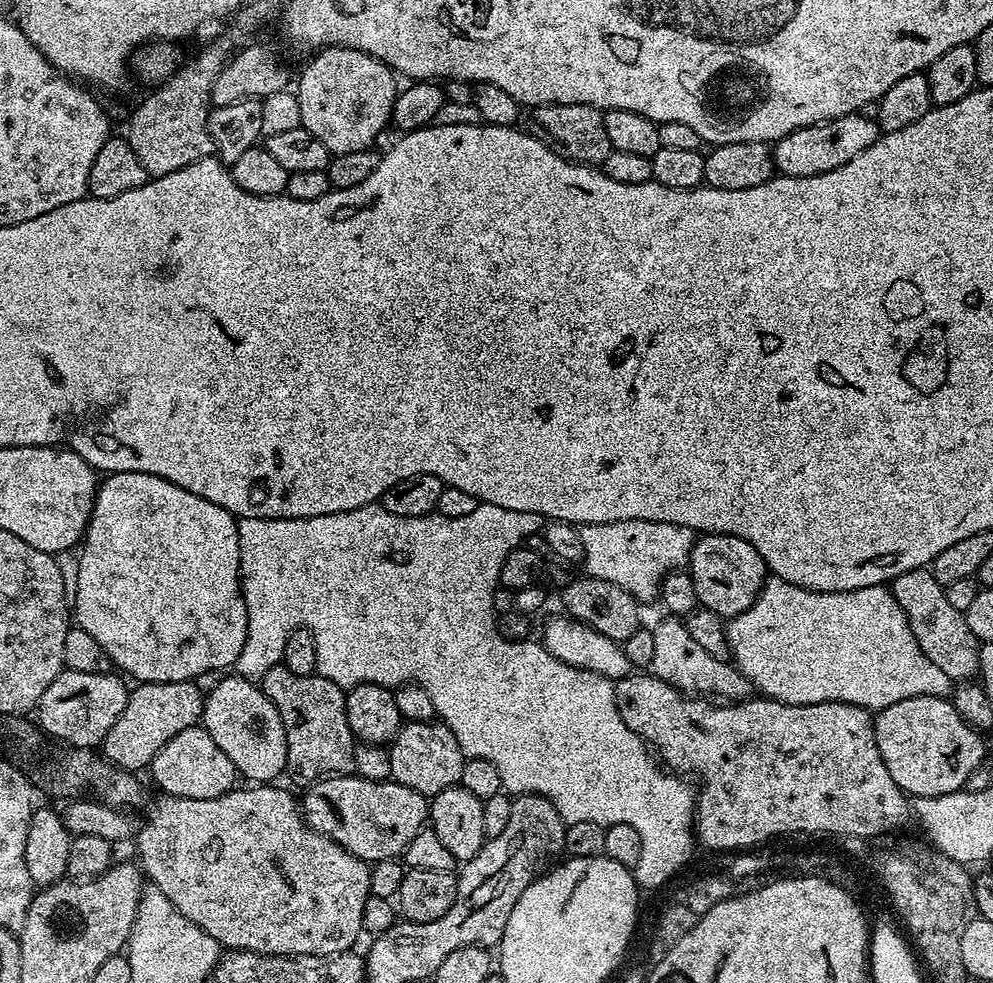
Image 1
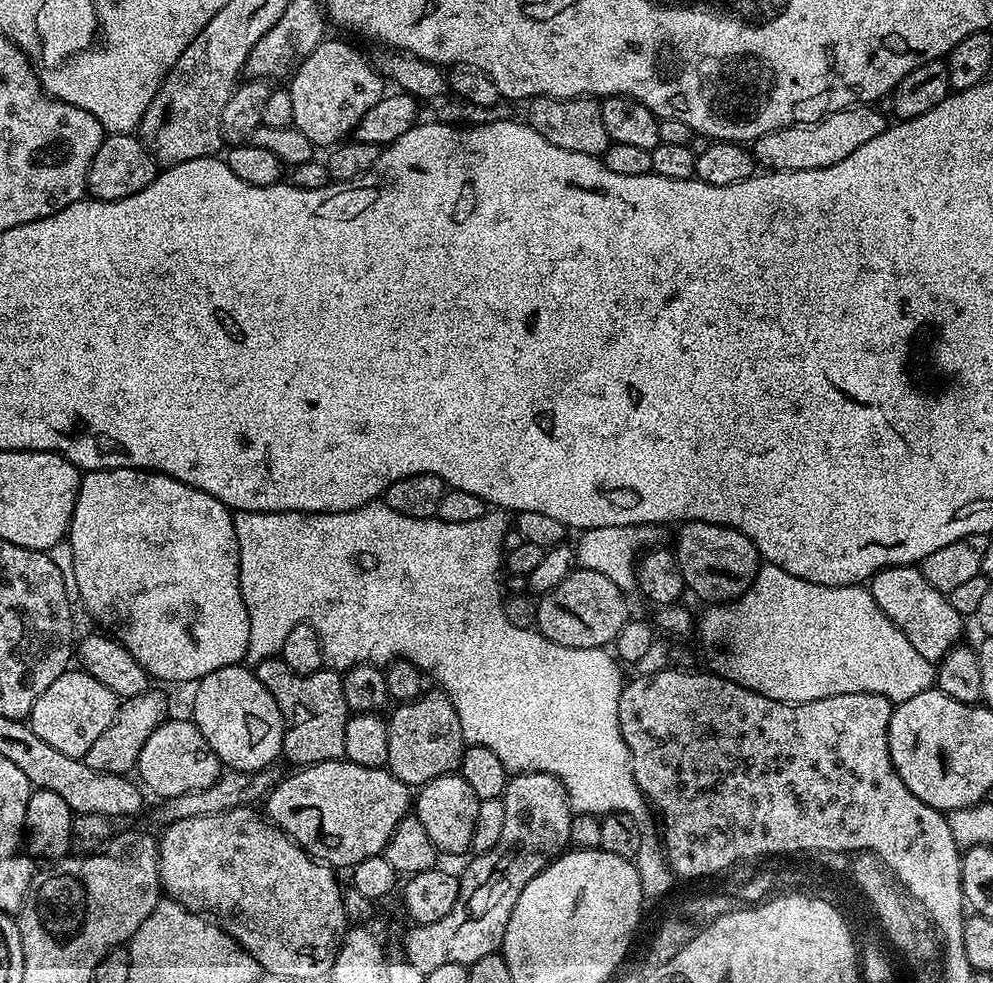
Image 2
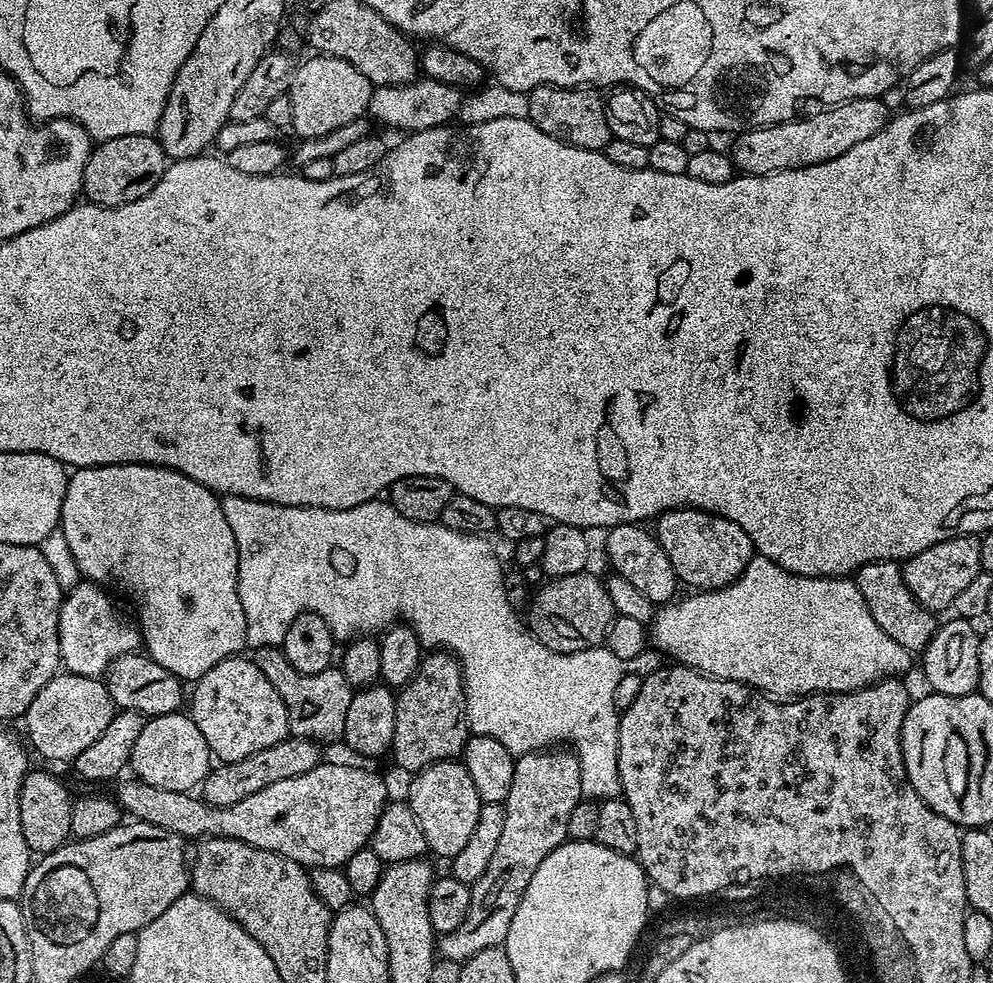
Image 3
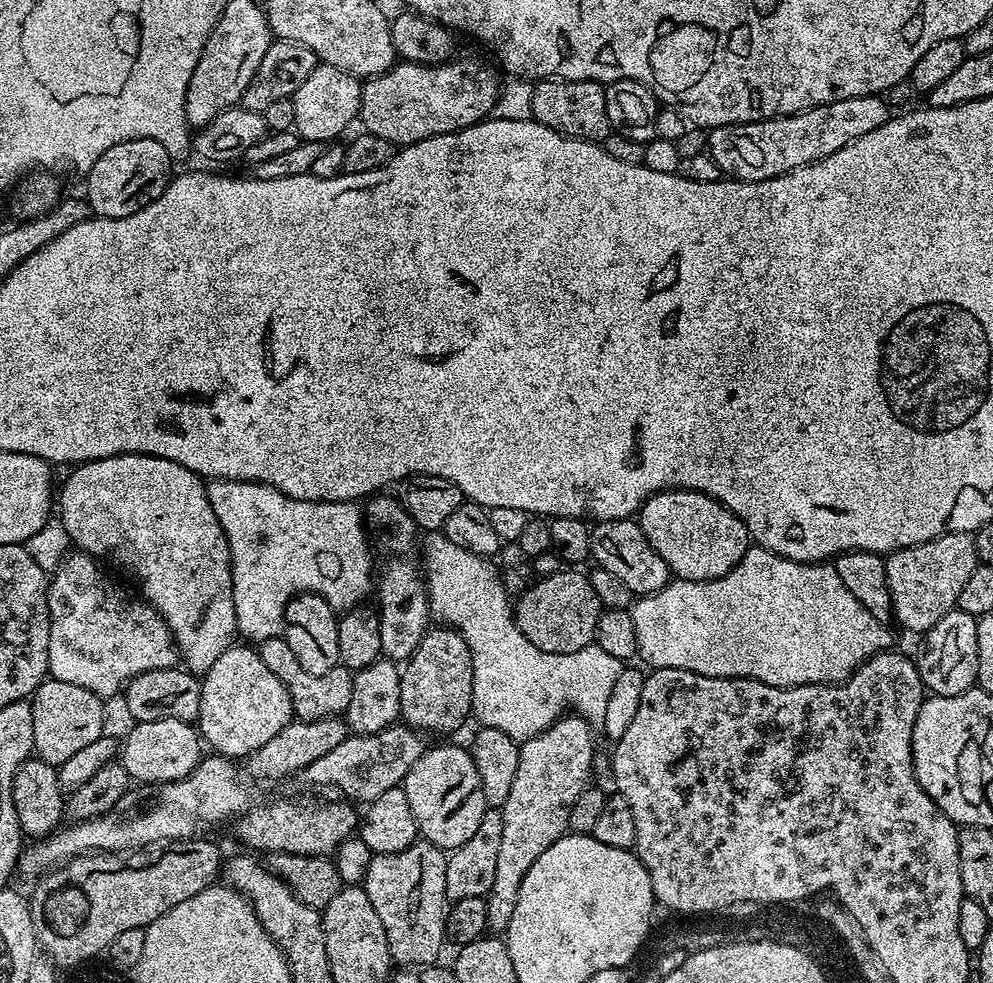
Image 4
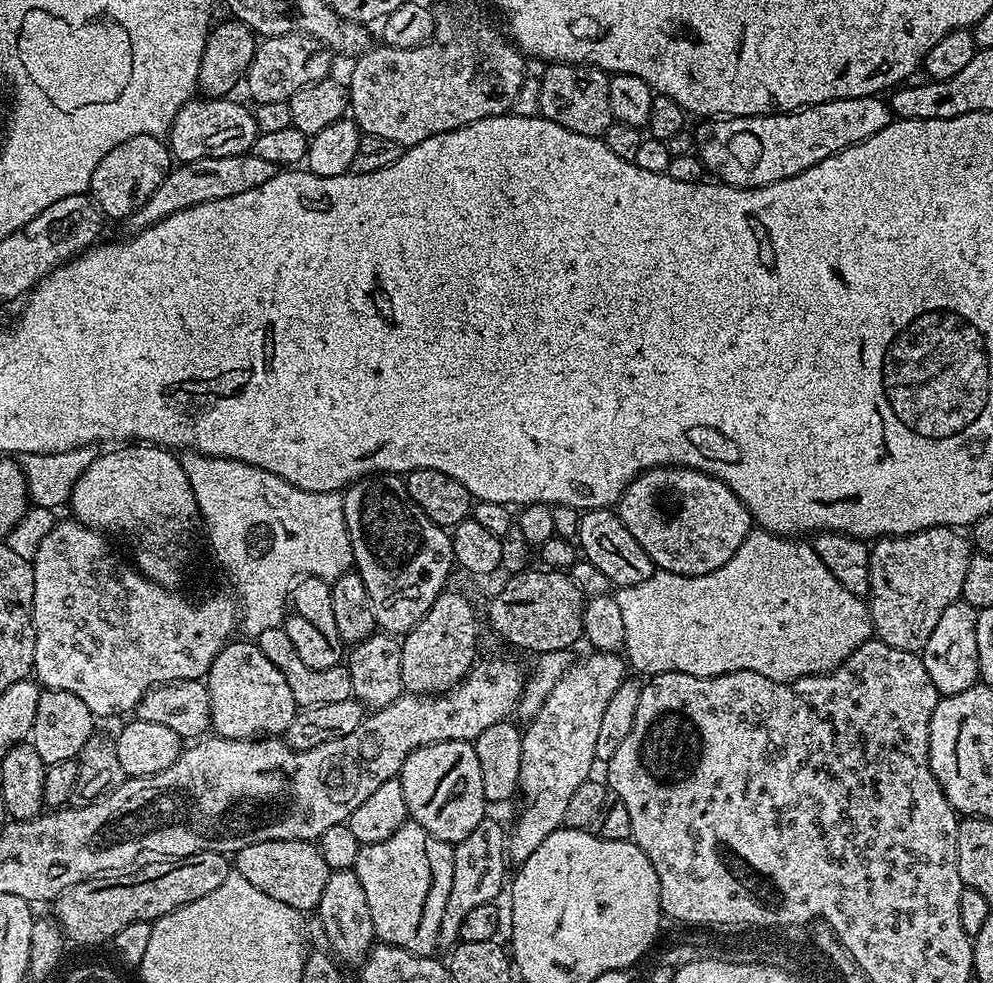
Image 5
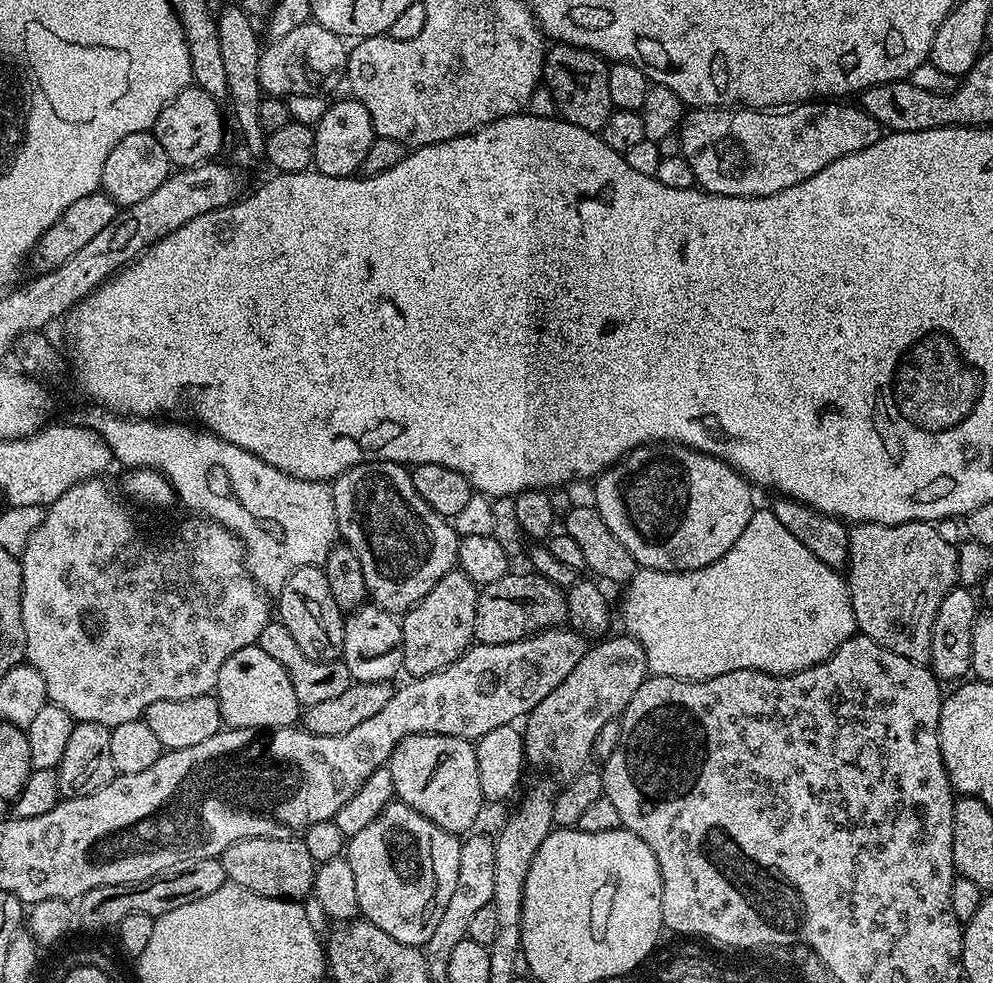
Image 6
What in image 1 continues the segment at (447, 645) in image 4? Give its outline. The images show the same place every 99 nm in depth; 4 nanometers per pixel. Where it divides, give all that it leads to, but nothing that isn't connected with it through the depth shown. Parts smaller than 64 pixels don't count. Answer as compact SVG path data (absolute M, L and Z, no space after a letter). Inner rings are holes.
M436 720L401 723L400 731L390 741L391 779L429 798L442 794L442 790L457 787L462 778L462 766L466 759L464 751L458 746L458 738L443 724Z

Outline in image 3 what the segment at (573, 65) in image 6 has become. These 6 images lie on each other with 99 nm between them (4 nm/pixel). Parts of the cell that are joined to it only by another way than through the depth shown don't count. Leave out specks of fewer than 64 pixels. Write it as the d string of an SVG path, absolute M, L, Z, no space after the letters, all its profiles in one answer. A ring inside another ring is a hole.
M543 84L528 93L530 102L529 122L538 126L542 134L550 134L550 138L558 138L558 142L566 142L570 146L578 146L582 150L603 152L604 147L612 141L613 134L610 122L606 122L604 109L605 97L599 96L592 86L583 88L559 88L553 84Z

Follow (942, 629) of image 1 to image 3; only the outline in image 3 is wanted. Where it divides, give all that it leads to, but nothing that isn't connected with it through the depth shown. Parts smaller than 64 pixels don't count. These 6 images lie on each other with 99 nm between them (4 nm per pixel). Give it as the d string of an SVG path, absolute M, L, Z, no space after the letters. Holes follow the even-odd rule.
M878 560L871 564L863 564L856 569L854 579L866 606L870 606L870 614L898 646L913 654L923 653L924 647L932 641L938 627L937 617L928 608L922 607L910 594L904 581L904 569L899 563L890 560Z

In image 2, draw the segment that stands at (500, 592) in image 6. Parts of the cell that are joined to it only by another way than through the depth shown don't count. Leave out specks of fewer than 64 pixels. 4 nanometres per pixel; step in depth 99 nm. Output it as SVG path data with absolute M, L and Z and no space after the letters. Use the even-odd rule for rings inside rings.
M586 566L574 568L554 590L539 597L536 628L558 645L576 649L604 648L615 643L622 627L631 619L628 599L627 593L615 586L606 574Z

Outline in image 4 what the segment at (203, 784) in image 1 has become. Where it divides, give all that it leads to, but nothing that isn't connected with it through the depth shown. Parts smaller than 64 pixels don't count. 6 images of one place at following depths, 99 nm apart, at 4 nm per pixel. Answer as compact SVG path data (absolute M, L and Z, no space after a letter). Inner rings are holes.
M167 716L154 722L136 722L118 752L119 763L137 785L165 784L186 778L200 765L202 737L192 724Z

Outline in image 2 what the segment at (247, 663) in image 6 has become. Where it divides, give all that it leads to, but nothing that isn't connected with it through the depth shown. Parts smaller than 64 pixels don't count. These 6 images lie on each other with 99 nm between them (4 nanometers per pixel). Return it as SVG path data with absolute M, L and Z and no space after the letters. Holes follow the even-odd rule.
M243 663L222 666L222 670L214 670L214 674L206 674L195 685L196 693L192 696L192 713L190 719L198 726L202 738L210 742L210 750L218 754L221 765L233 772L257 772L263 768L273 767L281 759L284 750L284 719L280 713L278 702L258 682L255 671L251 667L244 668Z

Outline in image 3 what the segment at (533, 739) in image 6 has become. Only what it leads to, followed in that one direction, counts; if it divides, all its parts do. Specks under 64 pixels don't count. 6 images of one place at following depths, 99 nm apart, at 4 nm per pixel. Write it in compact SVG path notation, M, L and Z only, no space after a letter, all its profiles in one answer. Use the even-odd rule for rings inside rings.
M541 750L526 752L516 756L514 766L514 782L510 782L510 794L505 798L503 806L506 823L502 825L502 835L494 854L490 858L490 866L486 866L486 874L471 885L472 905L458 930L445 932L439 937L438 952L441 957L455 962L468 960L478 950L490 950L503 945L508 936L510 922L514 922L514 910L518 910L518 902L522 902L522 894L526 886L530 886L530 878L534 878L534 870L542 866L550 853L568 840L566 822L570 819L574 806L582 798L580 790L580 763L575 752L571 750Z

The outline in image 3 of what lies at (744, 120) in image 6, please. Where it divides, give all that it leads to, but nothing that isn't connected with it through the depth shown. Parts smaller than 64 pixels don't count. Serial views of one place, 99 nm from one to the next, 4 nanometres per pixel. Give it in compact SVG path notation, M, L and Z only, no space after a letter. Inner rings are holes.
M874 96L848 100L845 104L833 104L823 110L813 111L816 112L813 116L804 114L795 120L741 132L733 139L736 141L730 147L732 163L741 173L765 176L771 172L830 162L830 158L846 154L846 150L858 146L858 142L866 142L866 138L878 134L878 130L888 124L890 111L884 102Z

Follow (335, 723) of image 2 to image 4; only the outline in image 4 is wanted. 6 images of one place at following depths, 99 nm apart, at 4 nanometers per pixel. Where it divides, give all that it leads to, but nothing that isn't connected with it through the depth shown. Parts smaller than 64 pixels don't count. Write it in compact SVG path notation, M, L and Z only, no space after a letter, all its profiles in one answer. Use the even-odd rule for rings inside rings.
M283 635L271 636L259 641L258 651L262 662L286 686L292 699L292 711L297 720L317 720L327 716L340 716L347 713L350 706L350 690L352 689L353 673L349 669L338 666L334 670L326 670L326 674L306 674L302 670L298 658L294 658L294 650L285 642Z

